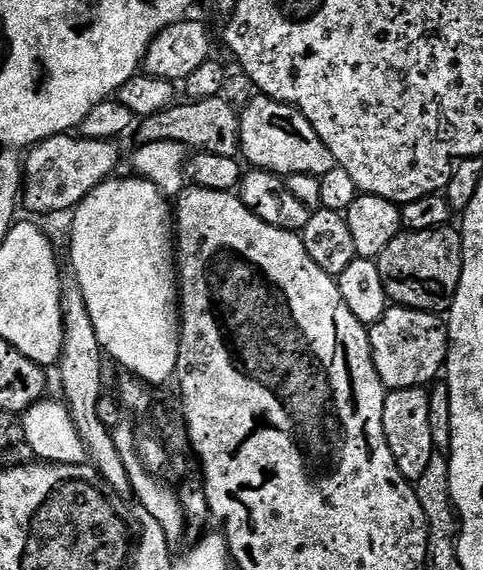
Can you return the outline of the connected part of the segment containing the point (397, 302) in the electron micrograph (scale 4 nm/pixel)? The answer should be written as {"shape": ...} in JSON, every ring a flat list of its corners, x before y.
{"shape":[[451,226,437,230,402,231,382,251,377,263,383,288,395,306,442,315,451,307,461,281,463,236]]}

